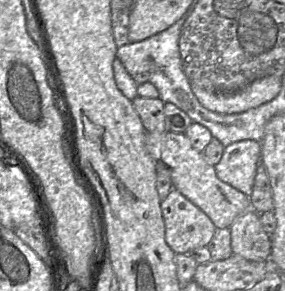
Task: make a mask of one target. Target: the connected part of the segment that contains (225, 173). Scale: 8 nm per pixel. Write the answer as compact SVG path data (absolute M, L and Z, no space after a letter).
M250 139L226 146L221 160L214 166L217 177L250 197L261 151L261 143Z

